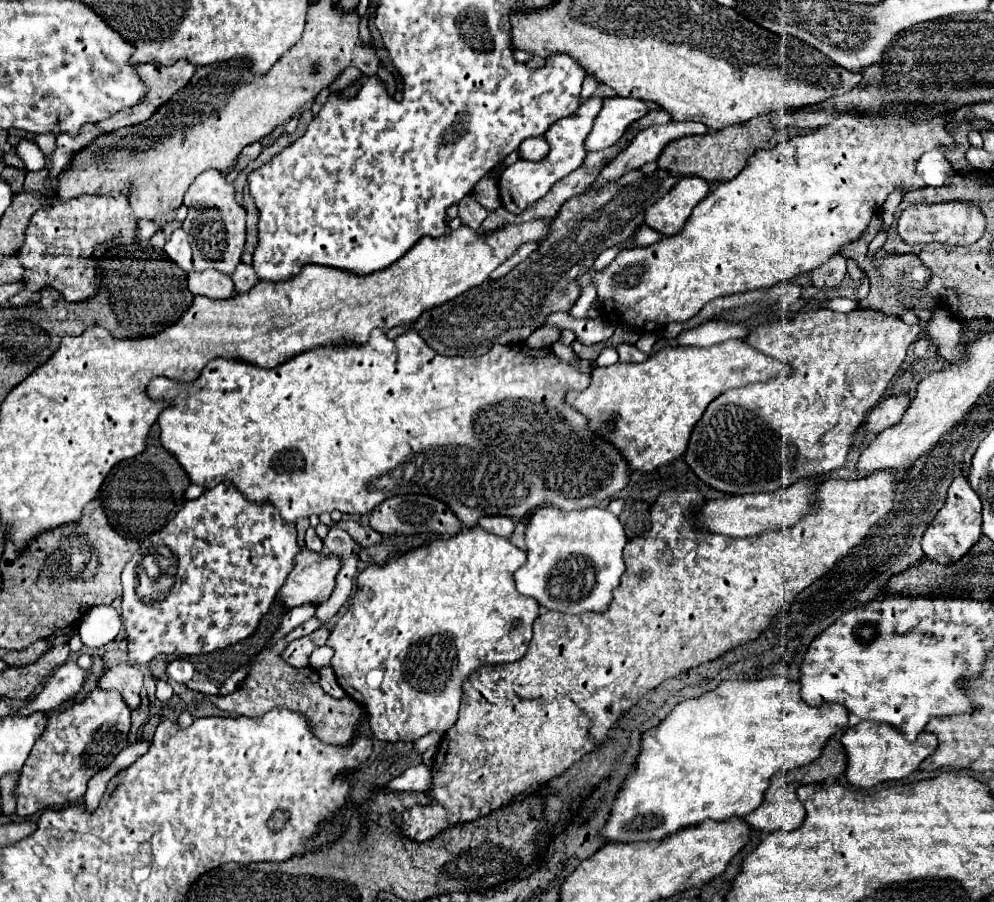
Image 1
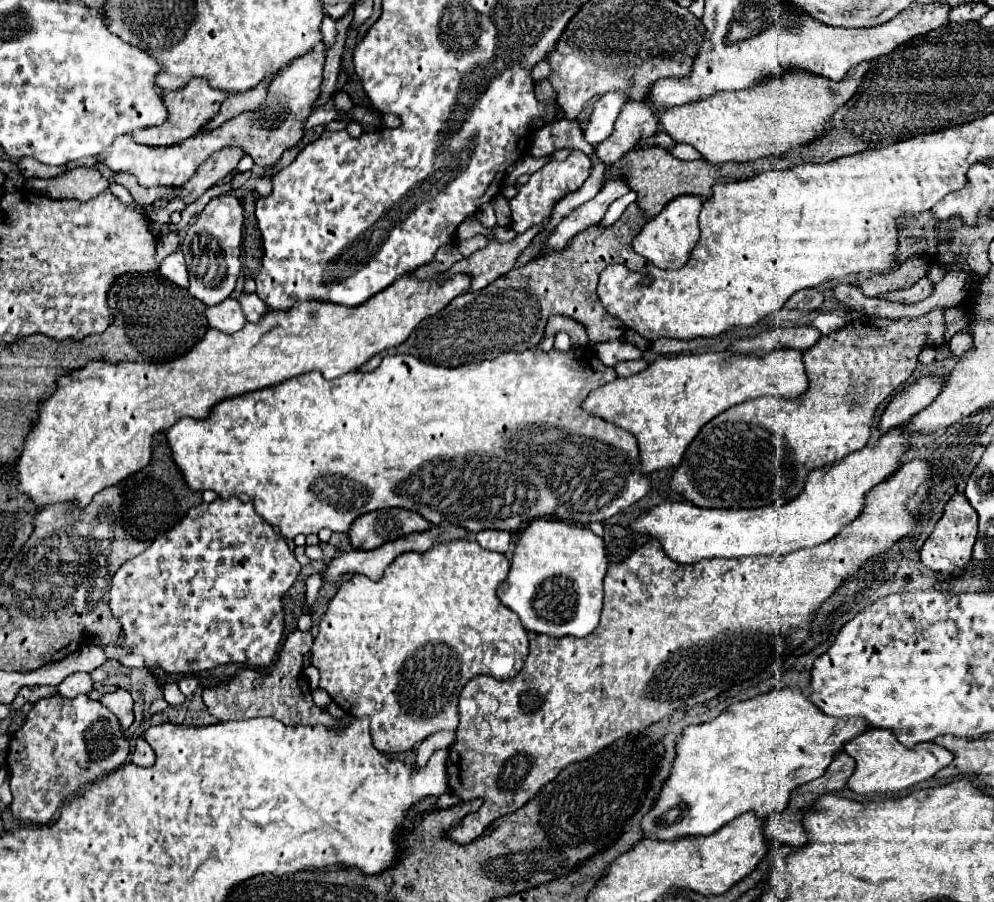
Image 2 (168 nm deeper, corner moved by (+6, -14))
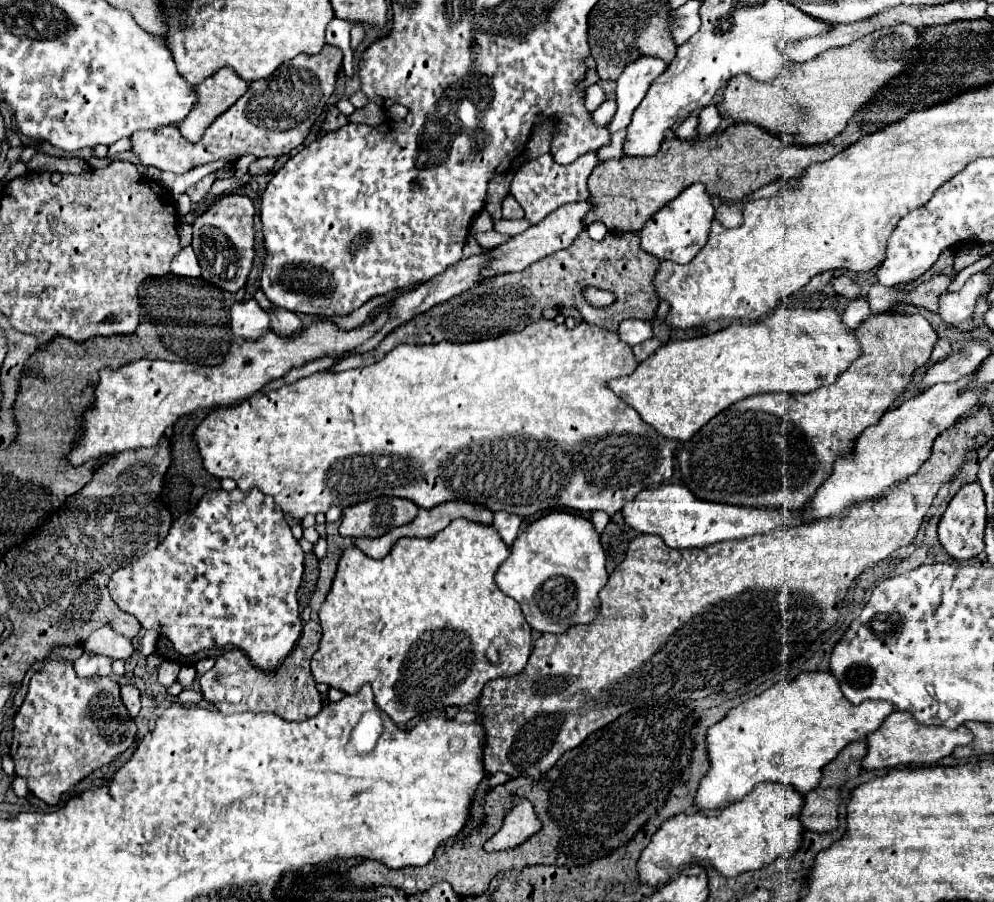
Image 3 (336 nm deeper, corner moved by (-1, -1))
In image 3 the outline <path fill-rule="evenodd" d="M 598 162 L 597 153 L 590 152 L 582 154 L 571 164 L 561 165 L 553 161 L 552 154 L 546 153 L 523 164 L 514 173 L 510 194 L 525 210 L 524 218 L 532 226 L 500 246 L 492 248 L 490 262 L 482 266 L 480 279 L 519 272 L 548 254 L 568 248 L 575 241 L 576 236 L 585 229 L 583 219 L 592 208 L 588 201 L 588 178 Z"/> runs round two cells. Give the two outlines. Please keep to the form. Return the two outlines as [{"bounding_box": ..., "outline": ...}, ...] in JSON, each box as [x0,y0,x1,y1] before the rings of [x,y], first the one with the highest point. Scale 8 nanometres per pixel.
[{"bounding_box":[510,152,598,225],"outline":[[[594,152],[582,154],[575,162],[568,165],[554,162],[552,154],[542,154],[538,158],[528,160],[514,173],[510,185],[510,194],[525,210],[524,218],[531,225],[538,224],[545,217],[548,217],[548,214],[560,209],[561,206],[588,201],[588,178],[597,167],[598,162],[597,153]]]},{"bounding_box":[480,202,591,279],"outline":[[[576,202],[569,205],[561,206],[560,209],[554,210],[548,214],[544,220],[538,224],[532,225],[518,236],[513,236],[507,242],[500,246],[492,248],[490,251],[490,262],[482,266],[480,279],[493,278],[500,274],[515,273],[527,268],[532,262],[537,262],[545,258],[548,254],[556,253],[558,250],[568,248],[575,241],[577,235],[585,229],[584,216],[588,215],[591,210],[590,202]]]}]

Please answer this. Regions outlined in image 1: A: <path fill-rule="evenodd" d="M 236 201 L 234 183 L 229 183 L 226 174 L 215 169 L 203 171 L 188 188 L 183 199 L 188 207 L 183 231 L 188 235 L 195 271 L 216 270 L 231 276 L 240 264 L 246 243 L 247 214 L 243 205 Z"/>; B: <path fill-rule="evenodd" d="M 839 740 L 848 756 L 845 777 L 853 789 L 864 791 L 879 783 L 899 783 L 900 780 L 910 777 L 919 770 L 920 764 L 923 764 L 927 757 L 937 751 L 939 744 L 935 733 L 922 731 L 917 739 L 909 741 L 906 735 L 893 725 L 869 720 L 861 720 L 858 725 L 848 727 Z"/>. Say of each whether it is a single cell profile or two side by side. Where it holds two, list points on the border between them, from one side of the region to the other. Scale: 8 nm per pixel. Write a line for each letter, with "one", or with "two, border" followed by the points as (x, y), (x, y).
A: one
B: one

